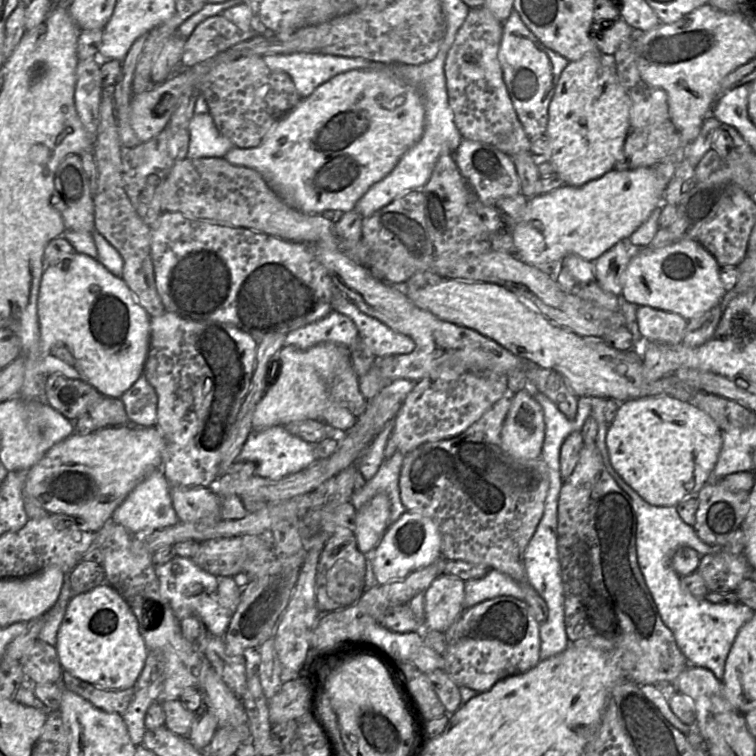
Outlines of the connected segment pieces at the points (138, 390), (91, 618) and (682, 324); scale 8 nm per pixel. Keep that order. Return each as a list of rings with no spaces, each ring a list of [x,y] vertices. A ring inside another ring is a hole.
[[[144,374],[121,396],[129,423],[156,426],[158,397]]]
[[[109,585],[70,600],[57,634],[56,650],[64,671],[105,690],[134,687],[149,653],[130,605]]]
[[[638,306],[637,322],[644,342],[676,345],[683,342],[688,321],[676,313]]]

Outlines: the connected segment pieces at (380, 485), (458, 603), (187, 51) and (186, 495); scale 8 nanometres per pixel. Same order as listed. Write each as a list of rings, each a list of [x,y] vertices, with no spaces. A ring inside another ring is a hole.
[[[397,450],[390,458],[383,460],[377,473],[366,481],[361,490],[353,492],[350,502],[356,511],[379,493],[387,494],[390,499],[389,525],[396,522],[407,511],[401,502],[399,491],[399,475],[403,459],[404,455]]]
[[[442,574],[424,591],[423,626],[444,633],[463,613],[464,581]]]
[[[221,14],[202,21],[185,40],[178,69],[205,61],[243,41],[261,36],[253,30],[241,30]]]
[[[171,486],[171,498],[179,521],[195,522],[206,517],[217,517],[220,497],[215,487]]]

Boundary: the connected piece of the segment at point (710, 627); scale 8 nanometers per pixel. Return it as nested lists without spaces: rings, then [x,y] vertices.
[[[623,479],[621,488],[632,500],[636,515],[637,561],[645,583],[654,599],[662,621],[671,630],[676,644],[688,665],[710,670],[718,680],[724,675],[725,660],[739,629],[755,611],[742,603],[713,604],[690,594],[682,585],[681,576],[673,569],[671,558],[680,547],[695,549],[697,534],[679,516],[676,507],[655,506],[646,502]]]

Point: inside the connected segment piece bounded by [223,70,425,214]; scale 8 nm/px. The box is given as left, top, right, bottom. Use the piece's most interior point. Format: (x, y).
(324, 155)

